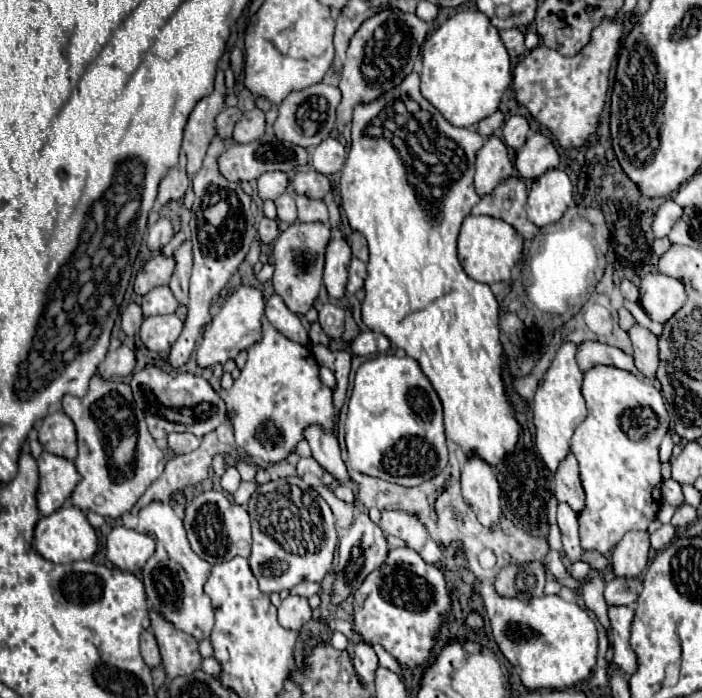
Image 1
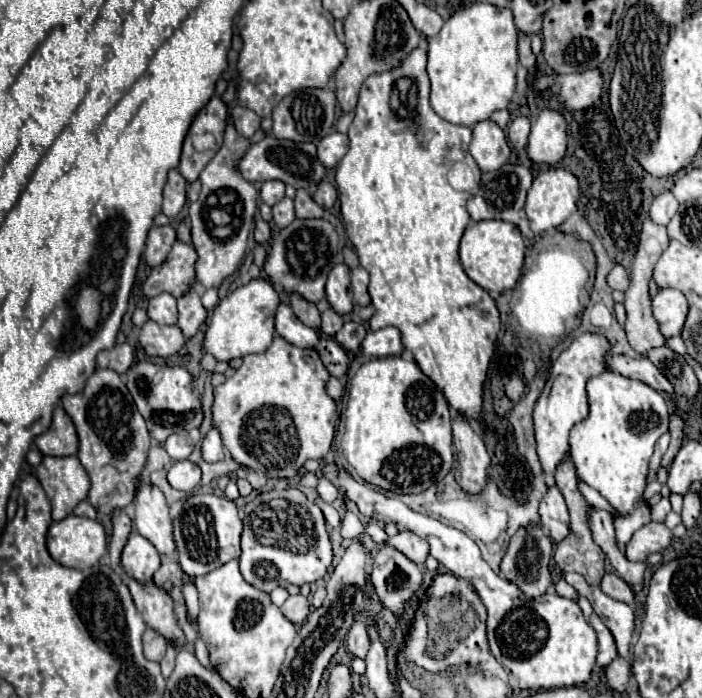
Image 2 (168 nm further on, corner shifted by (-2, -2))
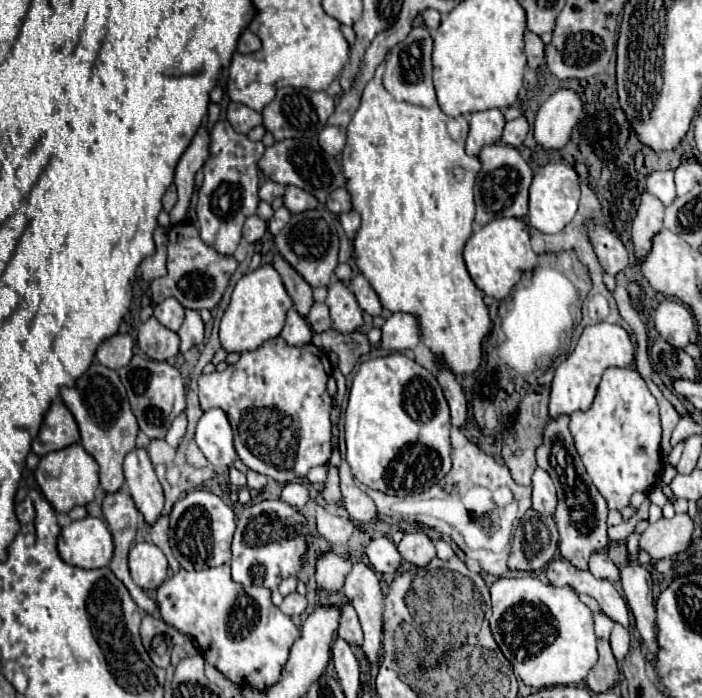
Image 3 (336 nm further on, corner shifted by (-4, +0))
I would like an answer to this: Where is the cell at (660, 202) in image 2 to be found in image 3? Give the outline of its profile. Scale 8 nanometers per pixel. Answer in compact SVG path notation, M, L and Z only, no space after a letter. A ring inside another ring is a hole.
M652 171L646 179L646 187L648 191L652 191L652 195L656 195L664 205L672 203L672 199L676 199L676 191L674 191L674 171Z

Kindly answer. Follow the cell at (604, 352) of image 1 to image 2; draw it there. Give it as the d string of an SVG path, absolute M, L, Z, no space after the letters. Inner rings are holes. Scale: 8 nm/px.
M608 353L606 355L606 367L608 367L608 371L620 373L620 375L636 379L636 381L642 381L642 383L650 385L656 391L672 393L672 385L666 381L666 377L656 369L656 365L648 357L630 359L626 355Z

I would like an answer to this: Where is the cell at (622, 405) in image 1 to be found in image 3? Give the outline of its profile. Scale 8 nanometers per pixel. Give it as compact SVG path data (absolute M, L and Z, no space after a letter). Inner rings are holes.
M612 367L604 371L590 409L570 415L570 433L586 473L608 507L628 507L634 493L652 489L662 475L658 403L642 375L632 367Z

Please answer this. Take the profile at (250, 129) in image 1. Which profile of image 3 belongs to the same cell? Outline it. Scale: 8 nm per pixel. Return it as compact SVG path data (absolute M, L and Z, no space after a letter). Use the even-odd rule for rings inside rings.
M230 103L226 107L226 117L236 133L248 133L252 127L262 125L262 115L250 107L244 107L242 103Z

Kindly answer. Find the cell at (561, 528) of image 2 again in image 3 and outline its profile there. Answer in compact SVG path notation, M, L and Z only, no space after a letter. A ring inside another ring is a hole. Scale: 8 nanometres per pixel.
M536 467L532 475L532 507L544 515L552 515L556 509L556 487L550 475L540 467Z

